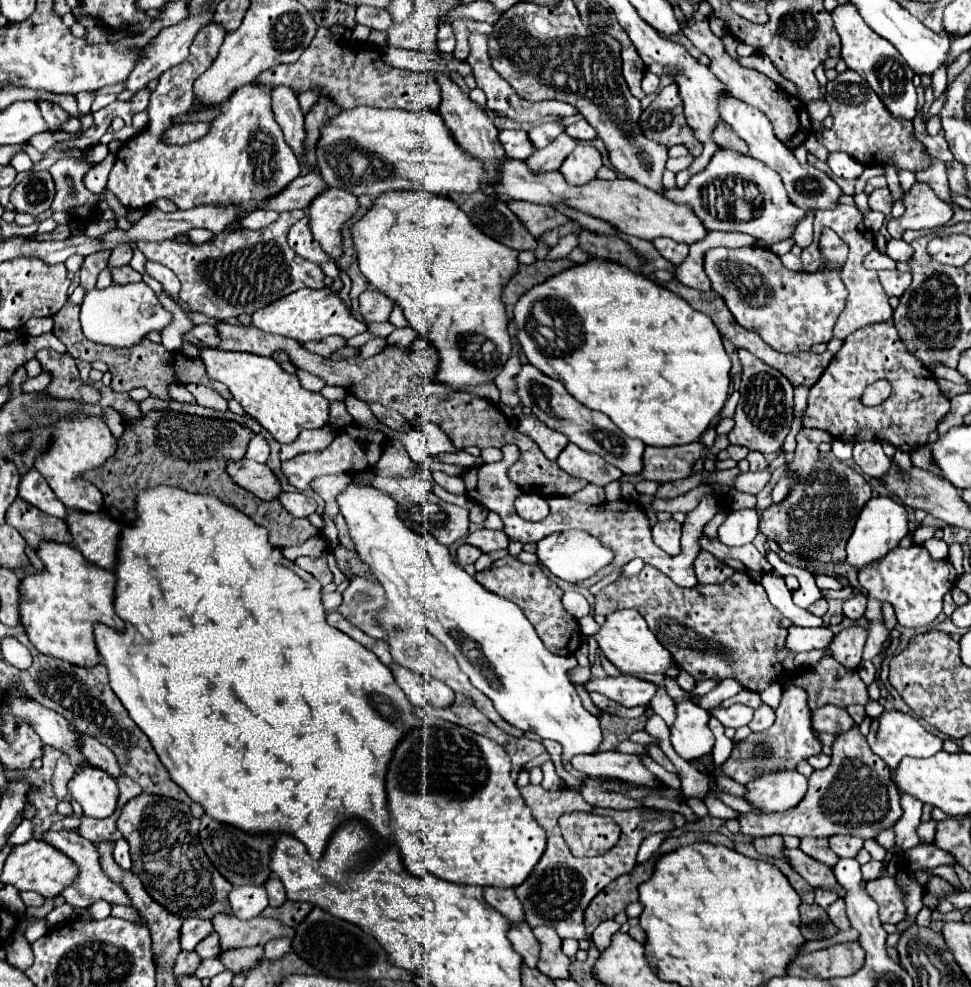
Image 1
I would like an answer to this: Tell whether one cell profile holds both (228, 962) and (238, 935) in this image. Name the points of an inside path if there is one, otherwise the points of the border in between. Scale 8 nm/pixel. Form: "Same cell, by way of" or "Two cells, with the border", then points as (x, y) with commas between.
Two cells, with the border (222, 953), (228, 952), (229, 950), (234, 950), (235, 948), (246, 948), (258, 945), (264, 947)

